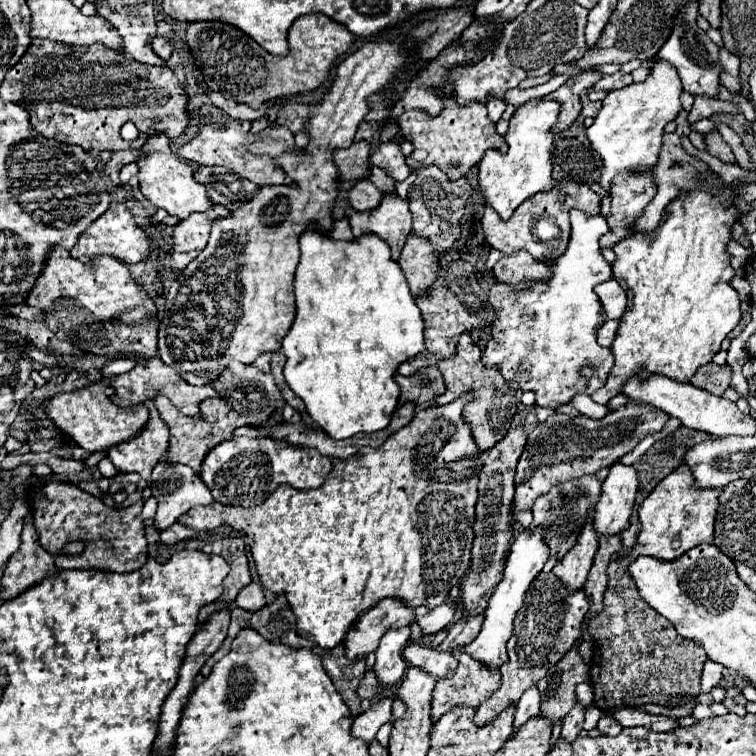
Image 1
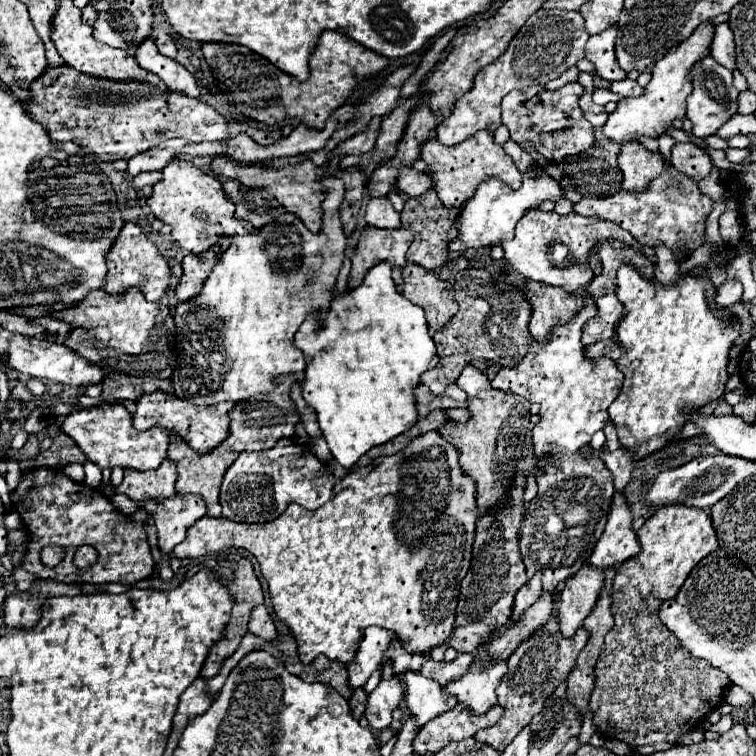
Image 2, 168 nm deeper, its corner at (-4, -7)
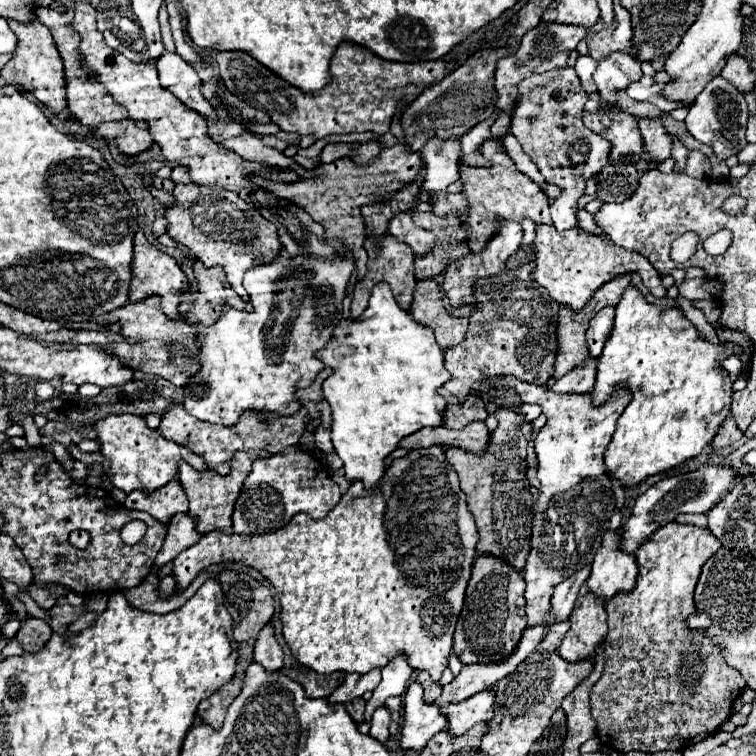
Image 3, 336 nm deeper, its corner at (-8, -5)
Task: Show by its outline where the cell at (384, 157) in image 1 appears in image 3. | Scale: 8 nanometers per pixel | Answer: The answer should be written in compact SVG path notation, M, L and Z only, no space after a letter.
M449 192L431 194L431 210L437 216L465 212L467 210L467 200L463 198L463 194L449 194Z

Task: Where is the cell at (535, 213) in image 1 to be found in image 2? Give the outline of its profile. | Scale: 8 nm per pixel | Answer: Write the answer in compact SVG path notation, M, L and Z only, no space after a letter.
M535 208L529 214L525 214L523 220L519 220L515 228L515 238L505 240L501 246L505 250L505 260L527 280L559 286L565 292L573 294L603 272L601 268L595 268L593 274L589 266L589 254L593 248L607 240L619 240L633 250L641 250L641 244L635 242L633 236L623 232L623 228L619 228L617 224L603 220L587 220L585 216L579 216L575 212L559 216L555 212L541 212L539 208Z

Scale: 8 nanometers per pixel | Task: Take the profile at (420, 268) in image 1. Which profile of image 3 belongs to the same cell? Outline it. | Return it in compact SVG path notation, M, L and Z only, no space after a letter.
M417 280L411 314L417 322L433 328L439 346L459 344L465 336L469 318L451 316L443 306L443 292L435 280Z

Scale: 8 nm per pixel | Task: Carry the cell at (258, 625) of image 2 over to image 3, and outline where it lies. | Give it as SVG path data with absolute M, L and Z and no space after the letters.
M267 622L255 640L255 662L265 666L267 670L283 668L283 650L275 638L273 624Z

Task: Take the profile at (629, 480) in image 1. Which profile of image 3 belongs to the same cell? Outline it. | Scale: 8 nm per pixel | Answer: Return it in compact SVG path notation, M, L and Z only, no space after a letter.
M621 528L609 530L603 536L601 548L595 554L591 576L587 578L589 590L599 594L605 602L617 592L633 590L637 578L637 560L633 554L621 550Z

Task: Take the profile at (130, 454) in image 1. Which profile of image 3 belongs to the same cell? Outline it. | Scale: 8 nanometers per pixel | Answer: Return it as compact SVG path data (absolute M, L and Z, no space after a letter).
M171 480L169 486L153 490L151 494L143 494L143 490L133 490L127 494L125 508L149 512L161 524L167 524L169 518L177 512L187 512L187 496L179 486L179 480Z

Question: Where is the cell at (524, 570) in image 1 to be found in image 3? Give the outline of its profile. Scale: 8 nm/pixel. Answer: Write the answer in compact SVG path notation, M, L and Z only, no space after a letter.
M489 686L485 692L473 694L463 702L443 706L441 712L449 718L447 730L455 736L465 734L477 722L489 722L495 710L495 686Z

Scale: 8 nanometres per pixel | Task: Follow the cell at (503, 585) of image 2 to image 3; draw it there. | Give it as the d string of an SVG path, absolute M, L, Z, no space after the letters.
M475 558L453 644L453 652L463 664L495 662L511 654L527 626L523 592L525 580L513 566L507 566L507 562L495 562L495 558Z

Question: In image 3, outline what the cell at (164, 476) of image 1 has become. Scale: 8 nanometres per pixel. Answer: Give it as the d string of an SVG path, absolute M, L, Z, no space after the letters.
M175 514L175 518L171 518L171 522L167 524L167 536L155 558L155 564L157 566L167 564L181 550L193 546L197 540L199 532L195 530L195 518L191 518L189 514Z

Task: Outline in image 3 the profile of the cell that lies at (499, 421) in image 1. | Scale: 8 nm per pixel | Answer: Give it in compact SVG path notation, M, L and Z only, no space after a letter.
M497 406L493 416L497 418L499 426L493 430L491 442L483 454L471 454L463 448L445 448L445 454L459 474L461 490L467 494L469 510L477 522L477 554L489 552L513 564L529 552L533 496L529 494L529 480L525 476L525 450L533 436L533 424L527 422L517 410L503 406Z

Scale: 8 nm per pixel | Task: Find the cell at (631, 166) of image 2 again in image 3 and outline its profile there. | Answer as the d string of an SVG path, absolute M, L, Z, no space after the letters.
M639 118L639 130L643 138L643 152L653 158L651 166L657 166L665 158L671 156L671 140L669 132L661 126L659 120L649 120L649 118Z

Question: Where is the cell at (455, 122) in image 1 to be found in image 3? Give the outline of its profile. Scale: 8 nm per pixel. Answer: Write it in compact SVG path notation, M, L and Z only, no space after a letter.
M487 140L483 142L481 150L483 156L489 158L491 166L487 168L473 168L473 166L463 166L459 162L459 174L461 174L461 184L463 184L463 196L467 198L467 214L457 214L457 218L463 222L463 226L467 228L467 236L469 236L469 248L473 252L483 250L485 242L491 238L491 234L495 232L495 220L497 218L511 218L515 222L521 222L523 218L531 218L537 224L551 224L551 216L549 216L549 198L545 196L545 192L541 192L541 188L523 172L517 170L515 162L511 160L511 156L507 154L503 142L499 140Z

